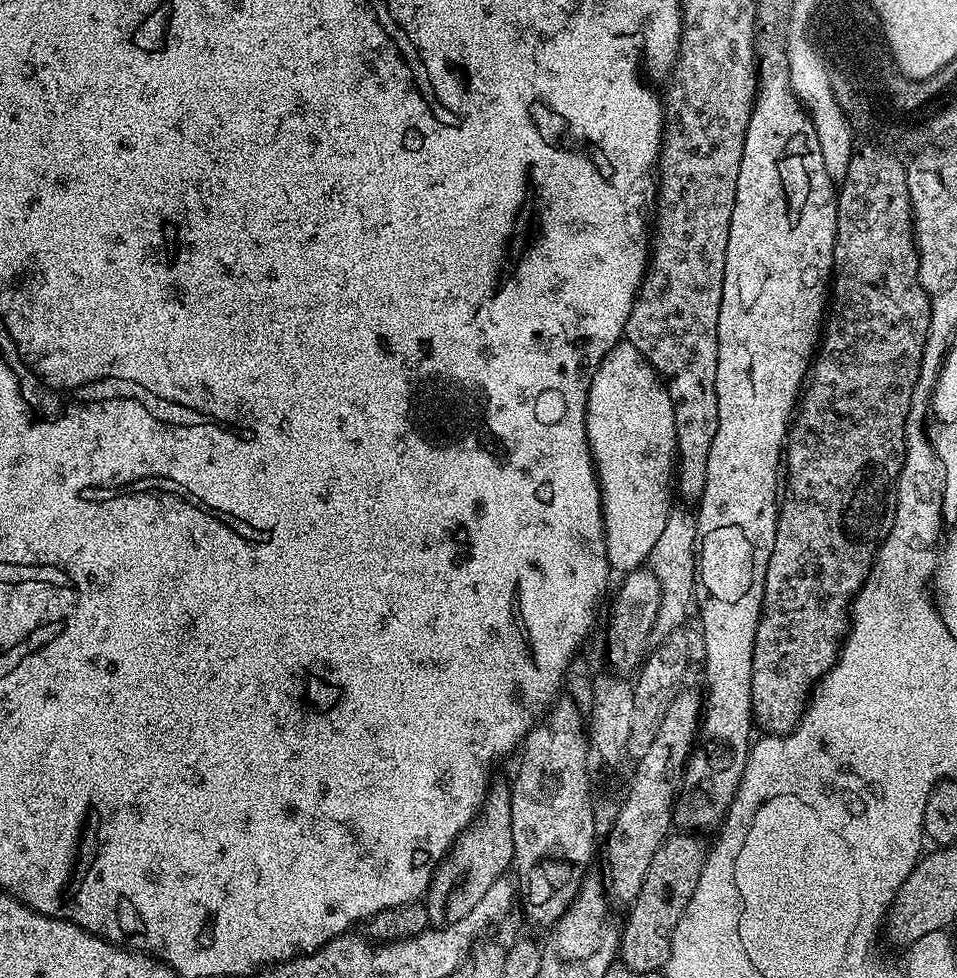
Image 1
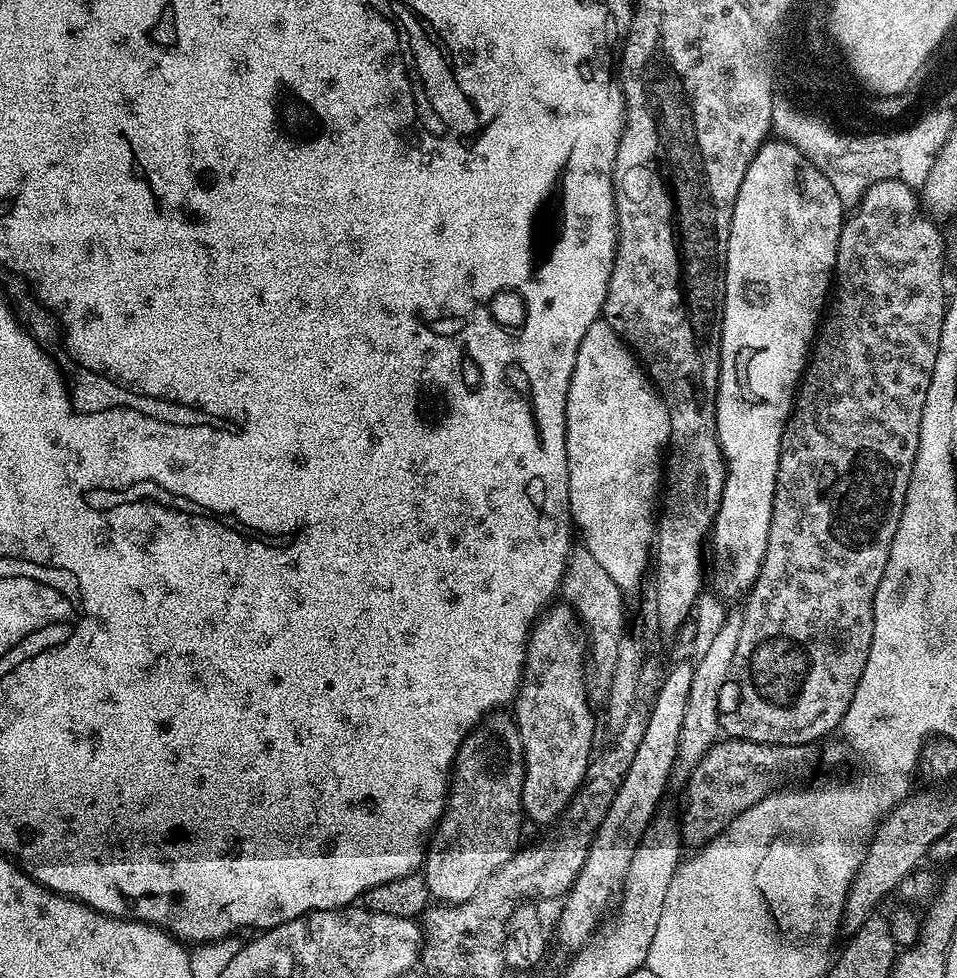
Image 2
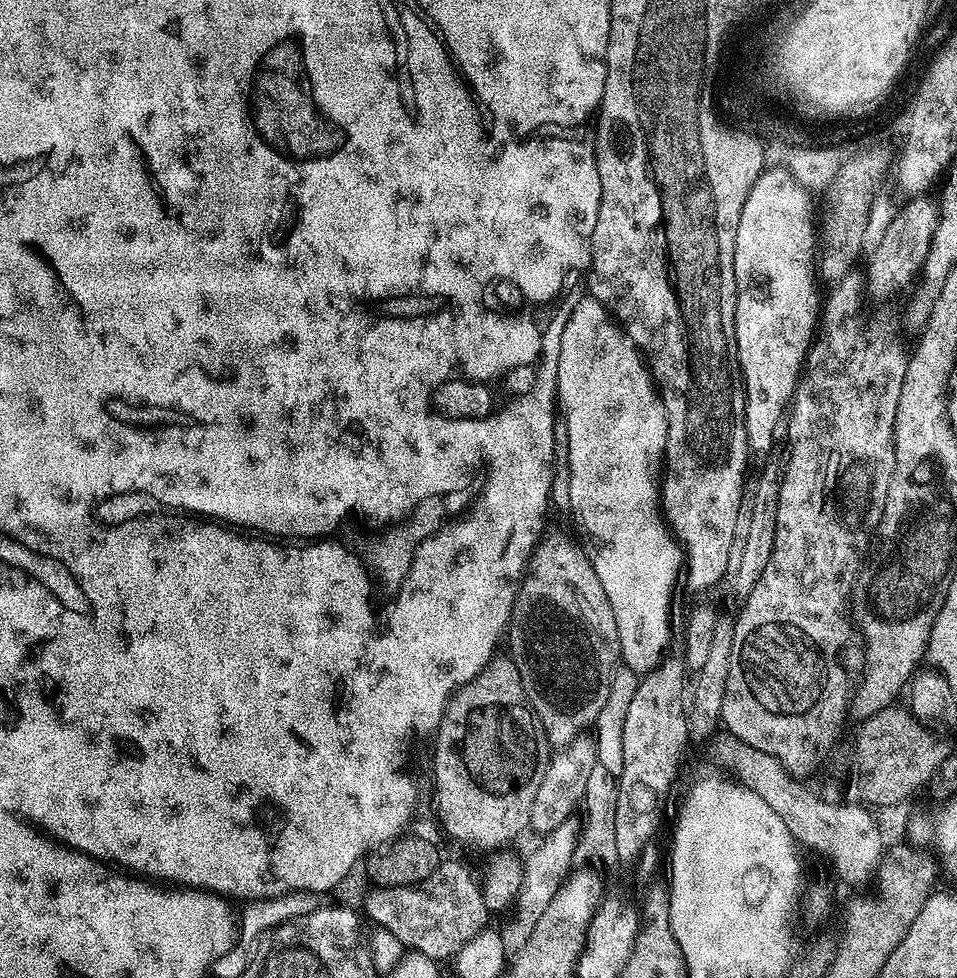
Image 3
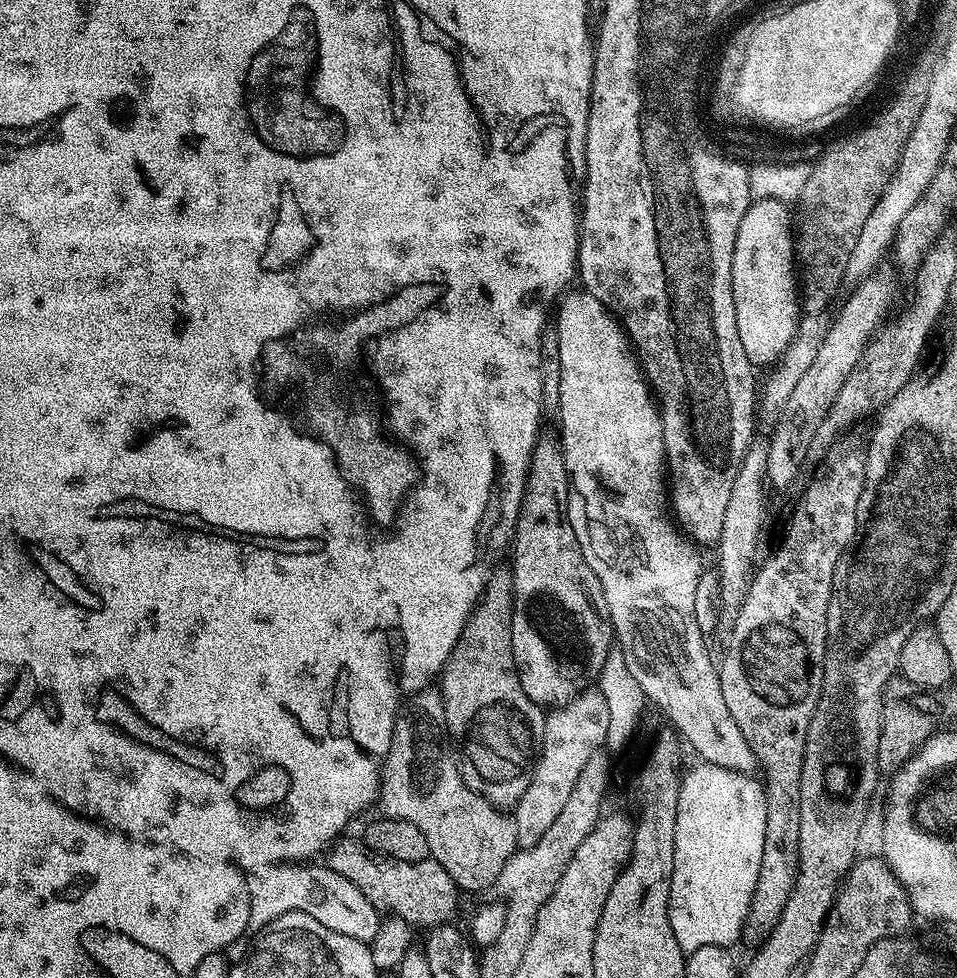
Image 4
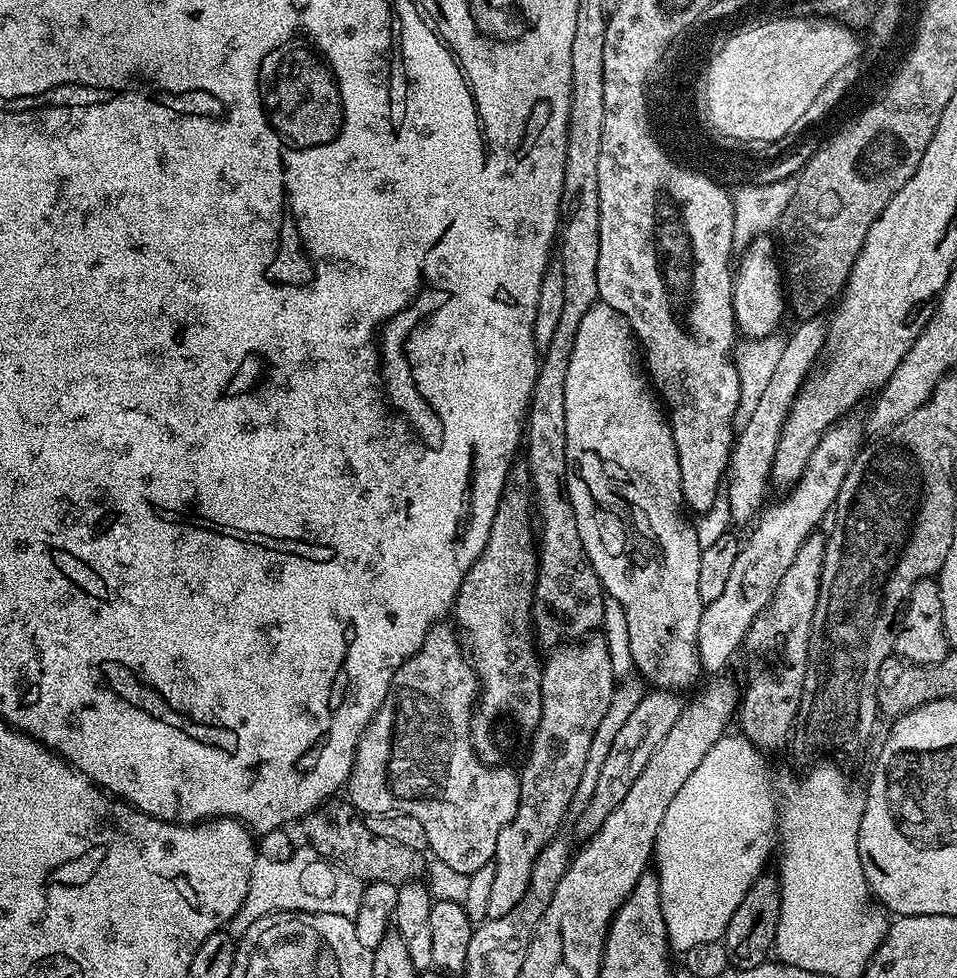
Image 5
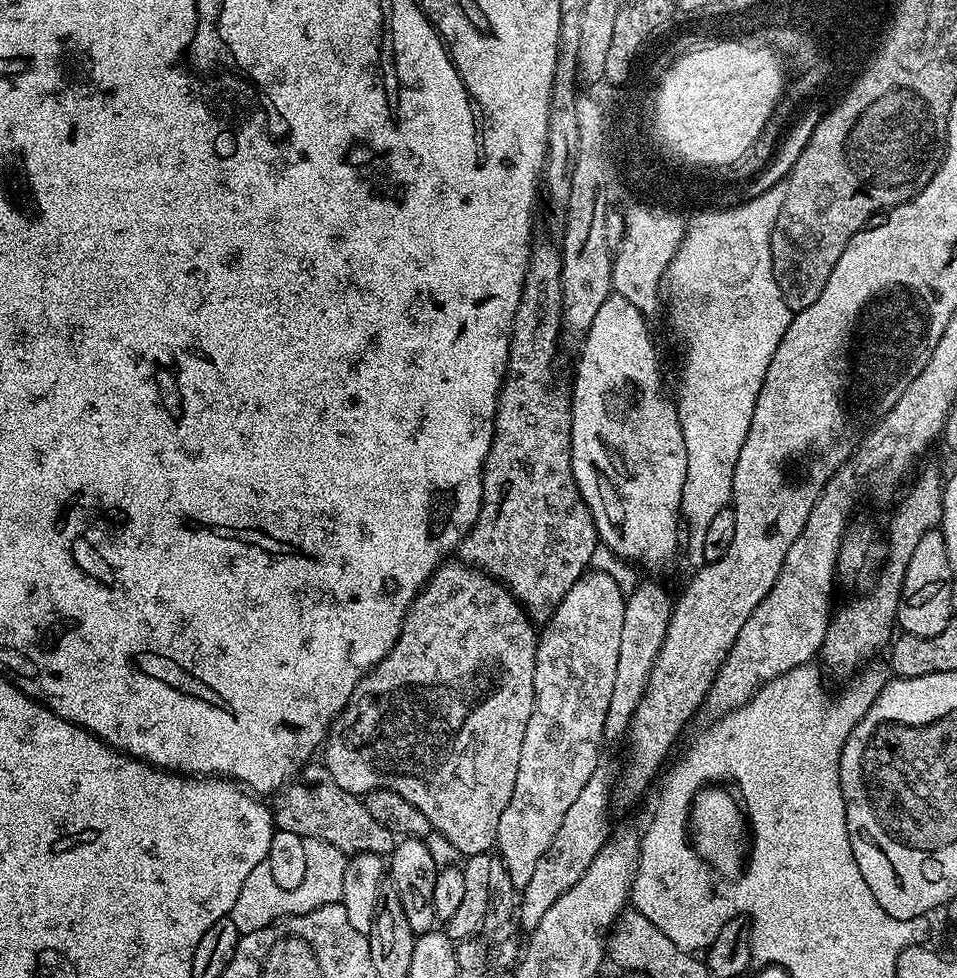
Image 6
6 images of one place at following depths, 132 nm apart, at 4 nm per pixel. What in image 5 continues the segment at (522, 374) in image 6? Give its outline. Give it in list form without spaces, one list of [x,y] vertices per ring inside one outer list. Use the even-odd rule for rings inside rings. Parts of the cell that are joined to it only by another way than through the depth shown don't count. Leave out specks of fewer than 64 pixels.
[[[513,483],[505,487],[490,526],[490,538],[482,554],[470,565],[454,605],[455,623],[462,633],[462,644],[472,661],[472,669],[480,682],[476,706],[472,714],[472,748],[489,766],[500,766],[531,745],[532,735],[542,714],[540,673],[542,656],[536,653],[532,626],[532,595],[536,589],[538,536],[534,531],[534,504],[527,487]]]

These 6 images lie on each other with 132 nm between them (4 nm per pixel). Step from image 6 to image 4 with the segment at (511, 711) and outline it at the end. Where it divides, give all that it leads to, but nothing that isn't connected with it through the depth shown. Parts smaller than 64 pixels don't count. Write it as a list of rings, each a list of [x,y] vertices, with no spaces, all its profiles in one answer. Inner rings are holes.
[[[421,690],[409,700],[412,701],[409,704],[407,701],[396,717],[396,733],[392,736],[388,755],[382,762],[379,807],[384,807],[385,817],[410,822],[418,826],[422,834],[426,834],[431,859],[438,861],[452,875],[461,893],[484,892],[492,883],[495,885],[499,881],[502,868],[518,850],[515,819],[492,807],[488,800],[464,784],[457,761],[446,743],[444,701],[441,700],[439,691]]]

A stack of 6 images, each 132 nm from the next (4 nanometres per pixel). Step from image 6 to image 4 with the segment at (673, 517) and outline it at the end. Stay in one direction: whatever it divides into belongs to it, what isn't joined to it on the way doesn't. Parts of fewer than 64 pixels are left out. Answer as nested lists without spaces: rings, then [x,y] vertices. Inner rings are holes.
[[[583,290],[571,292],[569,291],[559,301],[558,311],[554,316],[554,335],[558,338],[558,354],[562,362],[561,412],[558,421],[560,436],[558,435],[558,443],[564,453],[564,461],[566,462],[571,488],[568,494],[568,517],[574,526],[574,534],[582,546],[582,554],[586,558],[586,562],[590,562],[590,570],[594,570],[594,574],[598,574],[598,582],[602,582],[602,594],[606,594],[606,606],[610,610],[615,643],[622,654],[625,655],[626,664],[631,673],[634,674],[635,681],[644,691],[645,697],[651,703],[653,700],[658,707],[664,710],[665,716],[673,724],[671,724],[671,727],[679,733],[687,747],[689,744],[700,755],[699,759],[703,763],[722,766],[728,772],[755,773],[758,768],[758,761],[754,750],[750,750],[750,742],[746,742],[746,738],[742,738],[742,730],[738,730],[738,722],[734,722],[734,718],[730,718],[730,710],[726,706],[726,698],[722,698],[717,661],[708,657],[708,644],[704,641],[707,640],[706,634],[702,630],[698,630],[698,622],[694,622],[694,590],[698,587],[698,578],[702,571],[702,565],[700,565],[701,549],[680,531],[670,515],[670,496],[666,491],[664,427],[660,421],[660,409],[654,399],[654,393],[644,375],[644,370],[641,368],[639,360],[636,358],[628,334],[624,331],[620,321],[608,311],[605,304],[598,302],[598,298],[594,298],[594,294]]]

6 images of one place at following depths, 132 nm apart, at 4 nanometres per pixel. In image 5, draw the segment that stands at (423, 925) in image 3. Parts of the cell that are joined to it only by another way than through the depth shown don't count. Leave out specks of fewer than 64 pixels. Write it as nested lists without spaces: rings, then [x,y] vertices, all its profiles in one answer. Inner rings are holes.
[[[336,798],[325,802],[314,812],[308,813],[302,821],[307,843],[327,860],[343,864],[347,872],[352,872],[362,882],[390,882],[394,885],[415,881],[424,872],[424,856],[410,846],[401,846],[399,842],[390,842],[381,836],[375,836],[351,804]]]

